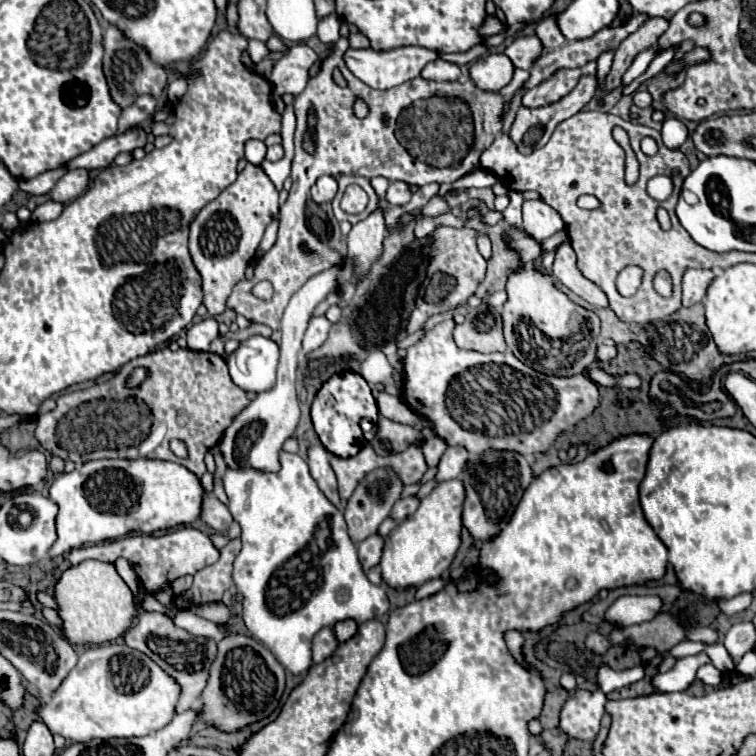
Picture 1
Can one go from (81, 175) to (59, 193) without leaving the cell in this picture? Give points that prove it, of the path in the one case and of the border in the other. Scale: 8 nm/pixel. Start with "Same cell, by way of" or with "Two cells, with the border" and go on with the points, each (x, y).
Same cell, by way of (75, 191)

